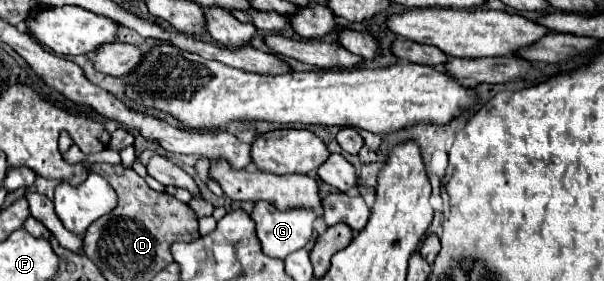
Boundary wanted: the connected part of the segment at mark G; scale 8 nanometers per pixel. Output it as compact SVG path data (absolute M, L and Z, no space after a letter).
M267 201L255 203L251 213L263 253L285 259L289 253L305 247L313 233L317 213L313 209L285 209L279 211Z

